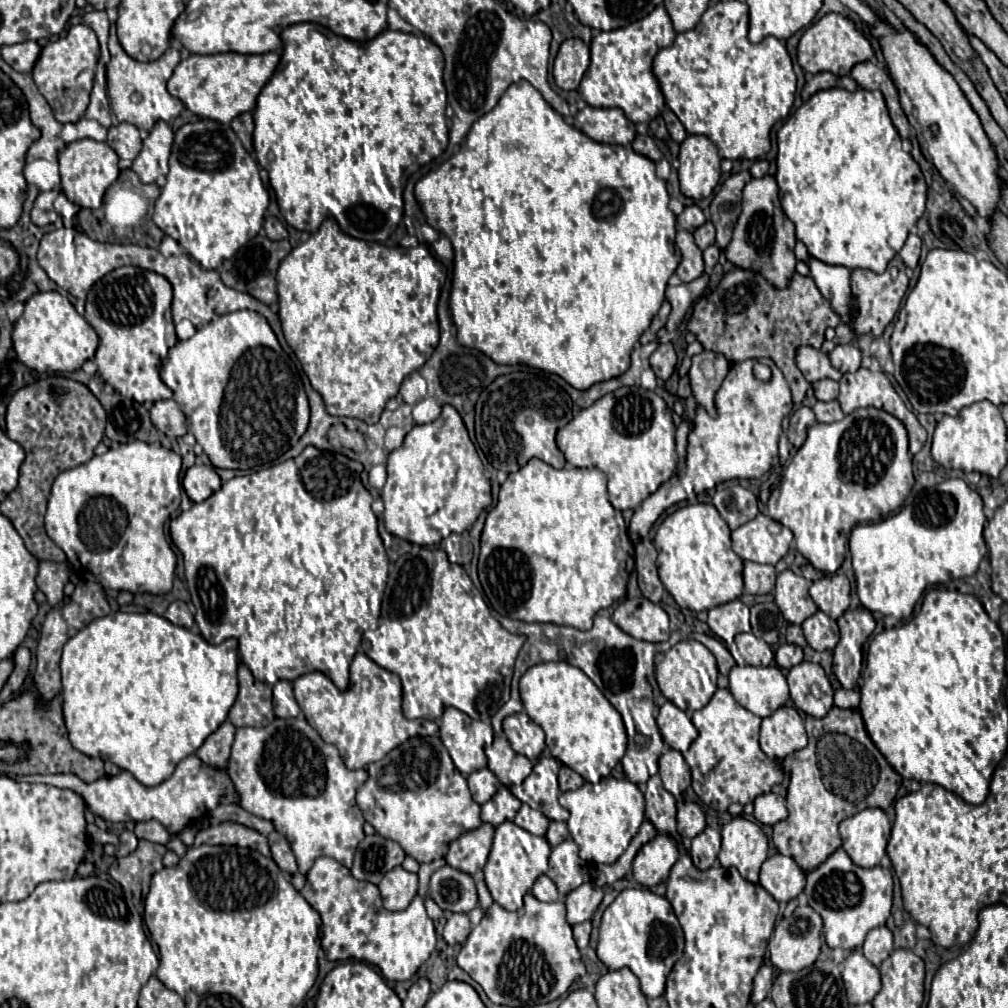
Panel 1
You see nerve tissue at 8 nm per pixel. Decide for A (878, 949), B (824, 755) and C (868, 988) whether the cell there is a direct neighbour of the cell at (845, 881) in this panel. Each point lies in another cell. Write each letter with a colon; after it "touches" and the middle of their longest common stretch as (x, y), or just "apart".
A: touches (869, 931)
B: touches (825, 860)
C: touches (853, 950)

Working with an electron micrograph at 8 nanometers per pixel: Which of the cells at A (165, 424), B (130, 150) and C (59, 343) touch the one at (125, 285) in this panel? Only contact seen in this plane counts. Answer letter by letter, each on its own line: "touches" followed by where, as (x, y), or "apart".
A: touches (163, 399)
B: apart
C: touches (95, 333)

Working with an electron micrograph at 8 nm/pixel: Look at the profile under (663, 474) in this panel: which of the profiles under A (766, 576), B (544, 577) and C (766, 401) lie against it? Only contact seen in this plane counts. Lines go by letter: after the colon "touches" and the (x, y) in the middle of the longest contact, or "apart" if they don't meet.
A: apart
B: touches (606, 483)
C: touches (652, 493)

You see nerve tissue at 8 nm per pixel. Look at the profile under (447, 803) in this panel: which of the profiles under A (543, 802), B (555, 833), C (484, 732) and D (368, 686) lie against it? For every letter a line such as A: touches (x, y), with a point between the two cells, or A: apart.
A: apart
B: apart
C: touches (451, 757)
D: touches (400, 745)

